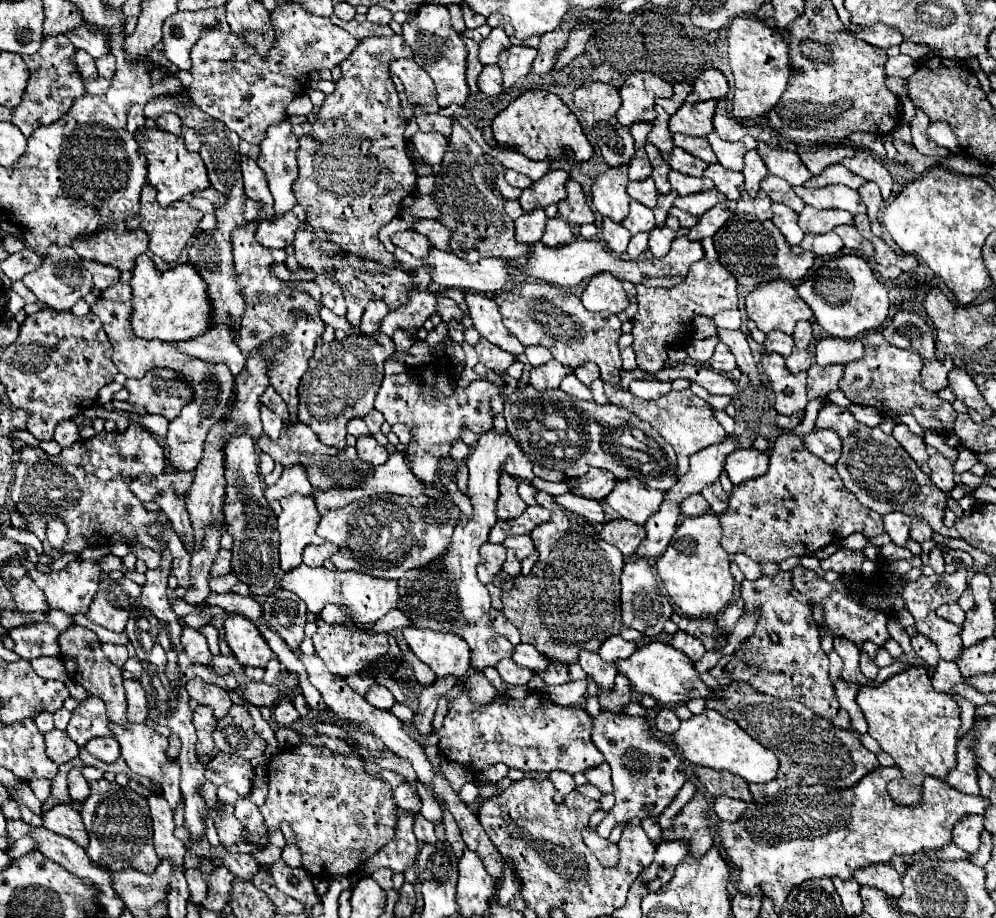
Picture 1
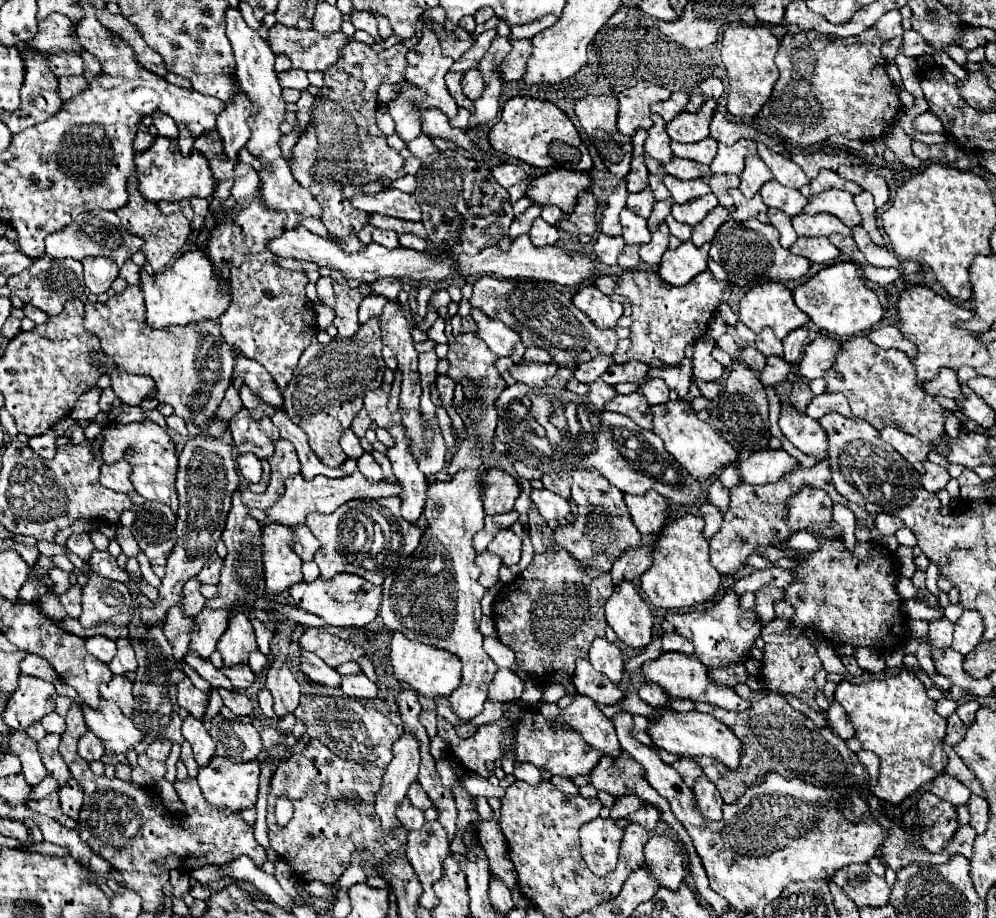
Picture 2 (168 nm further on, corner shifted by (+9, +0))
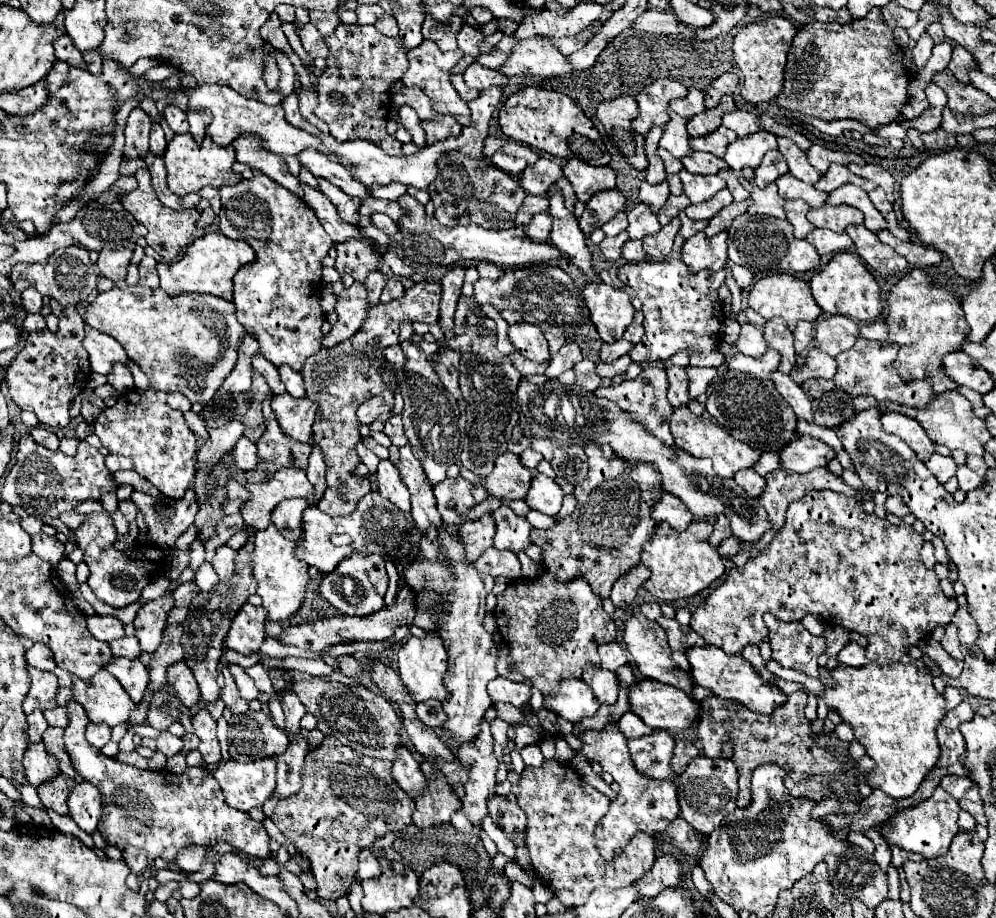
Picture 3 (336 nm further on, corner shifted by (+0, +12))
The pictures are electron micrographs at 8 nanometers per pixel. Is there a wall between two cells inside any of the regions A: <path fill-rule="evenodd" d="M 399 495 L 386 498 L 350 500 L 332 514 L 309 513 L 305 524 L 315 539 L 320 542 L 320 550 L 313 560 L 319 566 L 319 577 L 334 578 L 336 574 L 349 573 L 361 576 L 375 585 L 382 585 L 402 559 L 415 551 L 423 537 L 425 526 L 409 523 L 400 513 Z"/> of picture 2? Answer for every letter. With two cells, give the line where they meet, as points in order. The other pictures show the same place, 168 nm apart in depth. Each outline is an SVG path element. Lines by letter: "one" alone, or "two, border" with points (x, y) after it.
A: one

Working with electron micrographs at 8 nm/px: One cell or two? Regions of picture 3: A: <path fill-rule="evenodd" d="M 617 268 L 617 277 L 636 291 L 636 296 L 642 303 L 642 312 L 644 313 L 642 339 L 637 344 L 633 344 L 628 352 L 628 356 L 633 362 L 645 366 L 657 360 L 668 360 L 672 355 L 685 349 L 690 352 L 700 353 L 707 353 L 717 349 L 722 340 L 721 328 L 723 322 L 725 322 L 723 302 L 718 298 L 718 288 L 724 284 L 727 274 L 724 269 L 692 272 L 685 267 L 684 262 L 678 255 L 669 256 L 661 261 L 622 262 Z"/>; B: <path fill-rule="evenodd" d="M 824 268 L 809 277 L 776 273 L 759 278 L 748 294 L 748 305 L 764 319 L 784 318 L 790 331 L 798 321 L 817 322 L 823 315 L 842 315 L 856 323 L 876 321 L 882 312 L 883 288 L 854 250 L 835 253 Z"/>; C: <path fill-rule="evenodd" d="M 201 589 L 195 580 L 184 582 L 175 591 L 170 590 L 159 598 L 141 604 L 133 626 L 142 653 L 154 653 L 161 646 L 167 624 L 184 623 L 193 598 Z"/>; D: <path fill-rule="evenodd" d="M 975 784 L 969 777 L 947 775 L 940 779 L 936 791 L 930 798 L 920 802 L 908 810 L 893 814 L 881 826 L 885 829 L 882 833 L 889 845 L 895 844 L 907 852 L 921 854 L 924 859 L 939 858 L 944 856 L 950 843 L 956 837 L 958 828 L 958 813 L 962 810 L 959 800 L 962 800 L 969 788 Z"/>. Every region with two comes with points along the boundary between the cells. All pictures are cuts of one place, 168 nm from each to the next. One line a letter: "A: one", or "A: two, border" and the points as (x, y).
A: one
B: two, border (808, 278), (810, 293), (824, 313)
C: two, border (175, 591), (173, 594), (173, 605), (167, 615), (167, 623)
D: two, border (938, 785), (948, 792), (958, 801)

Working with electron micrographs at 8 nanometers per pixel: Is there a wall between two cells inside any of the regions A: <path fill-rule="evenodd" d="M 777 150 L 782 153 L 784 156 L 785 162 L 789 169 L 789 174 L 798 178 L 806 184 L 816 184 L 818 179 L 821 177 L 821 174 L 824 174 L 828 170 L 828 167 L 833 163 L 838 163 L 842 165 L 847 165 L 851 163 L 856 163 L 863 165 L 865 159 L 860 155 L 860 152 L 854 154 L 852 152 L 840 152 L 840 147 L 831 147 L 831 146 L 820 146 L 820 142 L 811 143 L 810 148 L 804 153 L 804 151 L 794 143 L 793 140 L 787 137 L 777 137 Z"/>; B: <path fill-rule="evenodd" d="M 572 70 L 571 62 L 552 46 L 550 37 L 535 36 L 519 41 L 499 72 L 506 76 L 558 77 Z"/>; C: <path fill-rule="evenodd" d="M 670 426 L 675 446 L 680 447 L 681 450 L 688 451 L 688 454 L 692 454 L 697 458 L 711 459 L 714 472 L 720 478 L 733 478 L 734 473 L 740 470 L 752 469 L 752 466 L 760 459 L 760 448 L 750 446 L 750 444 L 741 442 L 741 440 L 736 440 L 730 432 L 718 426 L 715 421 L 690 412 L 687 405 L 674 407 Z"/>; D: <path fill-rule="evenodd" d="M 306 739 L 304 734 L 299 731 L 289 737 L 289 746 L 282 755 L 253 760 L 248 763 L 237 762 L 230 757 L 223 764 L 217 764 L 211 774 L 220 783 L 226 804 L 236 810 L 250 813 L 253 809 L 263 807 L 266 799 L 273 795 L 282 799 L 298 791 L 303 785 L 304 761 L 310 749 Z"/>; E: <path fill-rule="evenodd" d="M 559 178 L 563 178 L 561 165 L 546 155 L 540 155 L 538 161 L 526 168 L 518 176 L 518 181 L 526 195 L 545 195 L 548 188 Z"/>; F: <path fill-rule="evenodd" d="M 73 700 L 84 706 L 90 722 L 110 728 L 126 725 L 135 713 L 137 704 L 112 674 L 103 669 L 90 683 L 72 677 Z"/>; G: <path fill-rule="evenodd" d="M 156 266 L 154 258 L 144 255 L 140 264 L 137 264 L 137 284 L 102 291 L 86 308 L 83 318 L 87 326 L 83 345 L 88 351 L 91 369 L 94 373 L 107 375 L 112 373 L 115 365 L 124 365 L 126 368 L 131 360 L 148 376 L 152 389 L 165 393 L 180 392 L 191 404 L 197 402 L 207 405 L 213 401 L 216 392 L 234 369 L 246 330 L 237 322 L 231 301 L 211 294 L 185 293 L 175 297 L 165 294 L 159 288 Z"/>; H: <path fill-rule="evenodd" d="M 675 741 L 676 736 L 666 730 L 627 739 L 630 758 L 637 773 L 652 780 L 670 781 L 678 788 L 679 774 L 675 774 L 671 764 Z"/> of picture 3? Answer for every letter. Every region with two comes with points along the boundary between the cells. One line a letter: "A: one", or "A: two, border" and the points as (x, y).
A: two, border (805, 152), (807, 160), (821, 173)
B: one
C: one
D: two, border (277, 756), (276, 785), (272, 792), (273, 794)
E: one
F: one
G: two, border (87, 326), (89, 325), (111, 335), (121, 345), (129, 360)
H: one

